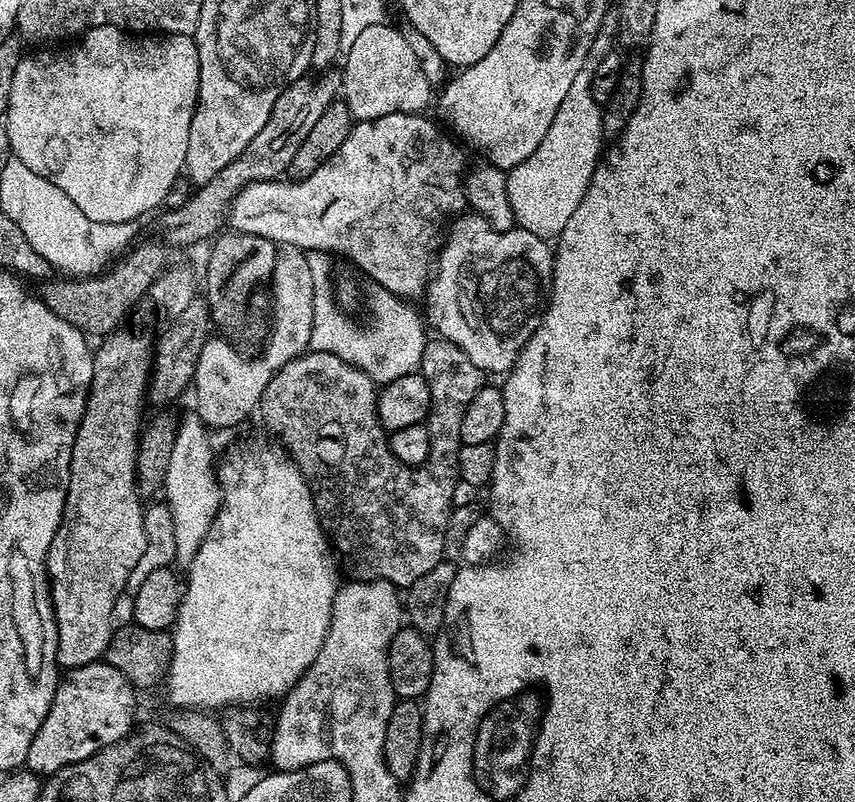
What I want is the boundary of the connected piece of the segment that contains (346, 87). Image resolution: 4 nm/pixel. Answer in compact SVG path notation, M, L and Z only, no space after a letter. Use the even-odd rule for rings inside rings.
M385 22L369 26L347 45L342 60L342 99L353 121L373 120L395 112L420 114L431 100L433 103L434 86L422 74L407 35L390 25Z

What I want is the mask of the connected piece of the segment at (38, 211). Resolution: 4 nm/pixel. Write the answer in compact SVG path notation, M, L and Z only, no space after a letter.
M15 158L6 162L2 181L4 181L4 196L8 199L8 205L6 205L8 217L18 222L22 234L26 234L26 242L30 242L30 246L34 246L34 250L38 250L38 254L42 254L52 264L53 269L60 271L61 268L64 271L61 273L75 274L77 277L91 277L99 273L112 260L111 256L119 257L137 239L137 221L94 222L94 218L86 218L86 214L82 214L82 210L78 210L78 206L74 206L74 202L70 202L70 198L66 198L66 194L62 194L62 190L58 190L54 182L30 170L26 162Z

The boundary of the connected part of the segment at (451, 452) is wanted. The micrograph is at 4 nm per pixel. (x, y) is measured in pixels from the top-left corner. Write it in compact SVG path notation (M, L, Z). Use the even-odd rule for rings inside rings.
M440 337L429 339L427 343L425 343L424 349L422 350L422 362L420 363L418 371L420 375L424 377L426 386L430 388L431 400L428 417L425 420L428 433L430 434L429 453L426 462L421 464L419 468L411 468L409 464L398 462L398 458L394 458L394 454L388 445L389 433L384 431L382 422L376 413L377 385L326 384L326 380L364 380L368 376L362 370L358 370L358 366L354 366L334 354L330 354L329 352L314 352L311 350L305 352L304 355L294 358L290 362L286 362L286 366L282 366L282 370L278 370L272 375L270 382L266 386L266 390L262 390L262 398L258 405L258 416L264 419L265 426L277 436L275 439L278 441L279 447L287 452L288 457L292 459L293 464L295 464L296 469L308 479L308 485L314 498L316 513L320 519L320 527L324 529L333 549L338 553L343 571L345 568L349 574L347 577L351 581L384 580L404 590L444 560L445 530L453 510L452 493L460 475L459 452L463 446L461 442L463 415L466 414L466 406L473 401L474 394L476 394L480 388L485 387L486 374L481 371L474 362L471 362L470 358L467 357L458 346Z

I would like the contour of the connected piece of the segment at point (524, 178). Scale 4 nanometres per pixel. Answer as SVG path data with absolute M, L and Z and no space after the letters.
M607 34L594 38L582 70L578 70L566 98L562 98L562 106L558 106L558 114L554 114L554 122L550 122L550 130L546 130L546 138L542 138L538 150L534 150L530 158L507 169L506 194L510 194L510 210L514 214L516 224L530 234L538 234L538 238L543 240L551 241L559 237L566 222L570 222L600 162L600 140L605 139L600 117L602 106L594 98L590 82L597 62L612 47L612 40Z

